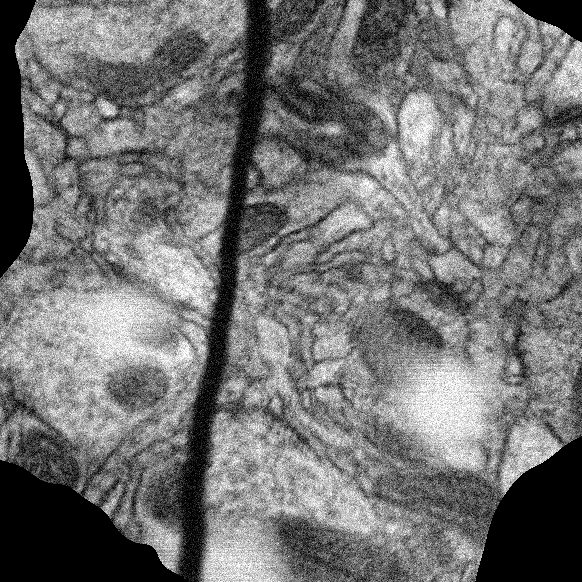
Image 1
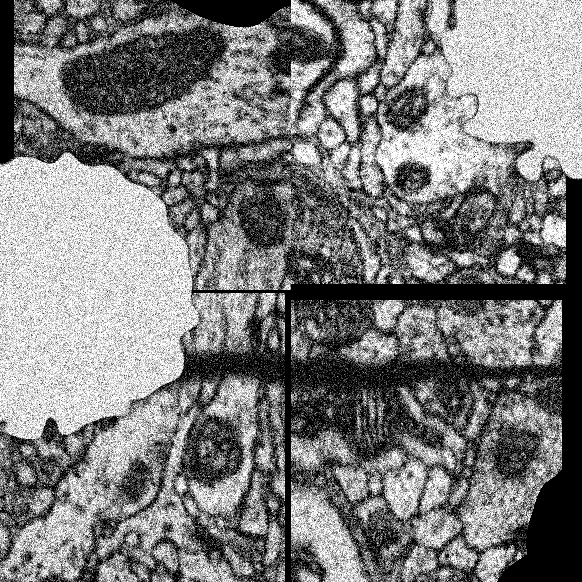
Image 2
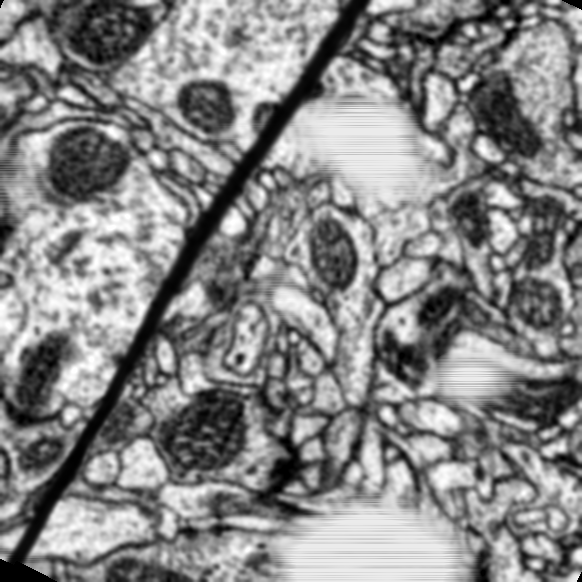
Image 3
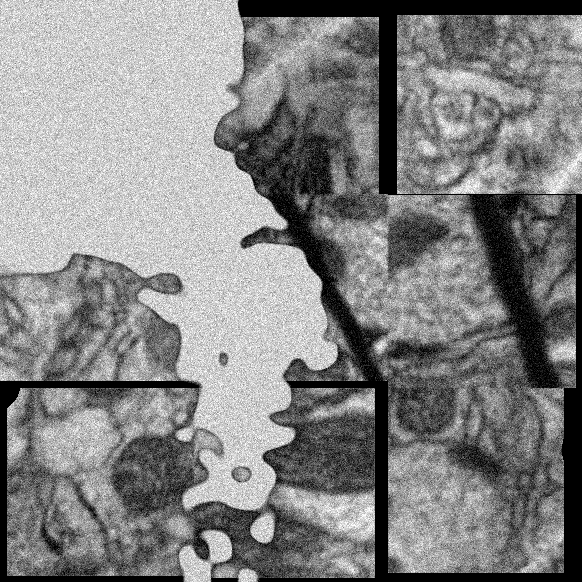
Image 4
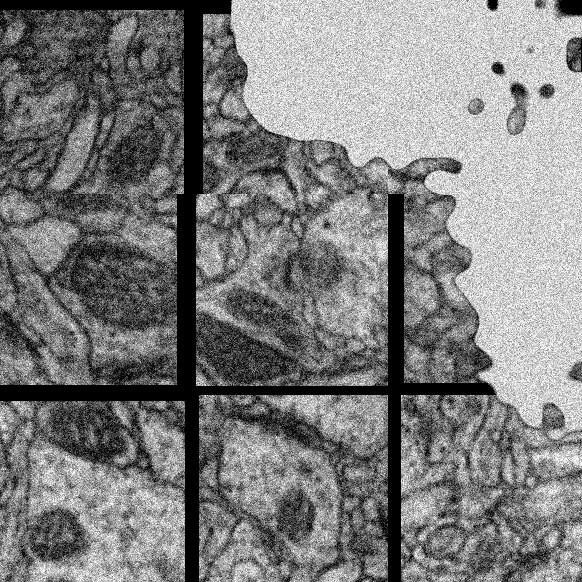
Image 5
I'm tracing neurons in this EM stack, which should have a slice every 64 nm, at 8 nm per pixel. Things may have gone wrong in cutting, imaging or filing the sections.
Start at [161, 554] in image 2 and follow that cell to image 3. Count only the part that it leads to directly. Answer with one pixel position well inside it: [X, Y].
[540, 545]

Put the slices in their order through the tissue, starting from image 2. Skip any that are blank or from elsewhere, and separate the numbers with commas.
2, 4, 1, 3, 5

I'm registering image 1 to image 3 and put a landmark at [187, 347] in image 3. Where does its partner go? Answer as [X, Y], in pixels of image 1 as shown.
[308, 355]

